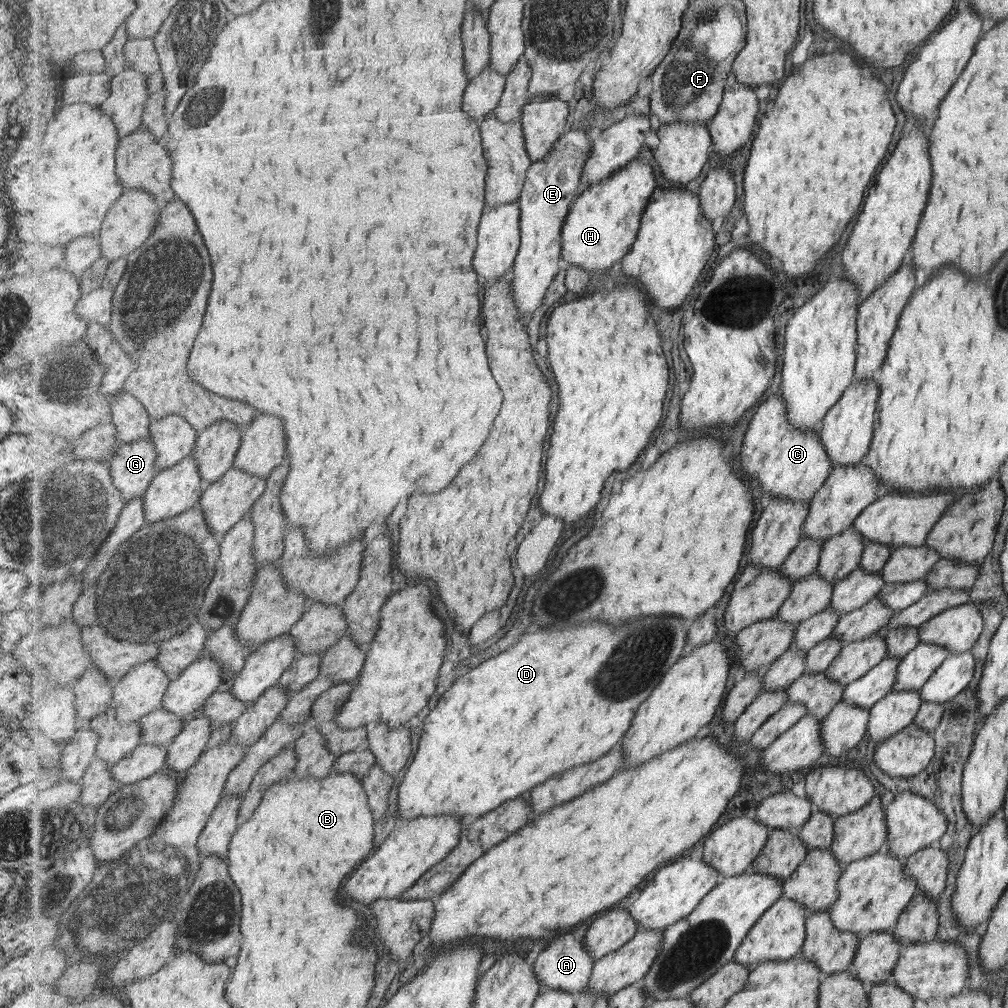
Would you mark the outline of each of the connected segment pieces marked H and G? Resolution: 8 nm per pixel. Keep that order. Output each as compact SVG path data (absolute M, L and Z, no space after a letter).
M641 158L631 161L627 166L614 172L609 178L588 186L586 191L577 196L570 214L563 227L562 256L569 265L577 265L592 275L607 271L617 262L622 261L638 239L642 218L648 204L654 199L657 191L655 170L647 160Z
M151 438L120 443L112 459L111 474L115 486L128 503L144 496L158 474L158 450Z

